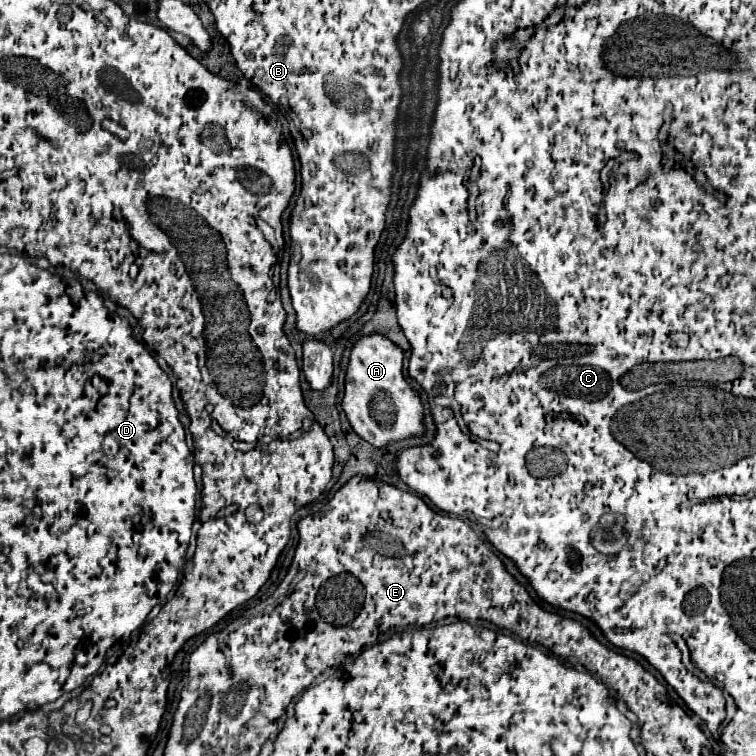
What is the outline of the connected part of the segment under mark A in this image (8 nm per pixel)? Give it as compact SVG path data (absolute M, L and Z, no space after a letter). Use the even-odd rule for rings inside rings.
M363 336L353 346L345 376L343 410L351 428L375 448L387 448L389 444L421 438L425 434L419 392L407 382L407 378L403 378L403 352L387 336Z

